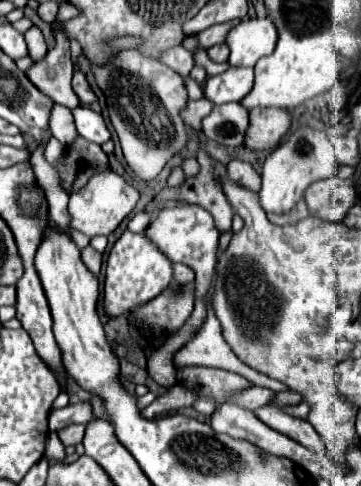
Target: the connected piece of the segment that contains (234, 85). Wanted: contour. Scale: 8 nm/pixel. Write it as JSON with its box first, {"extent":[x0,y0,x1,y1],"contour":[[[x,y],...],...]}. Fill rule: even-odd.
{"extent":[205,68,253,104],"contour":[[[229,68],[223,74],[211,76],[205,86],[205,96],[213,104],[239,102],[253,88],[253,68]]]}

